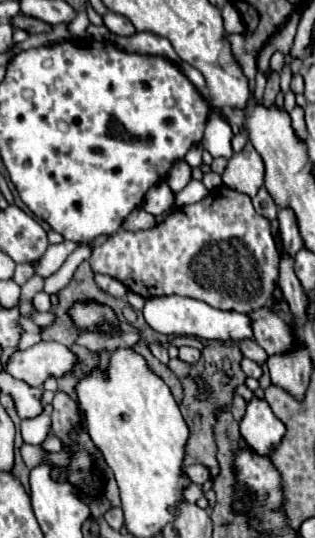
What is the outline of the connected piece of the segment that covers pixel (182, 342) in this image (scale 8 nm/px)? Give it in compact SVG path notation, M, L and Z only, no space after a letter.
M177 337L173 341L166 342L165 344L162 344L165 346L166 349L168 349L170 346L175 346L177 348L181 346L191 346L195 347L199 350L203 349L203 344L200 340L197 340L193 337Z

